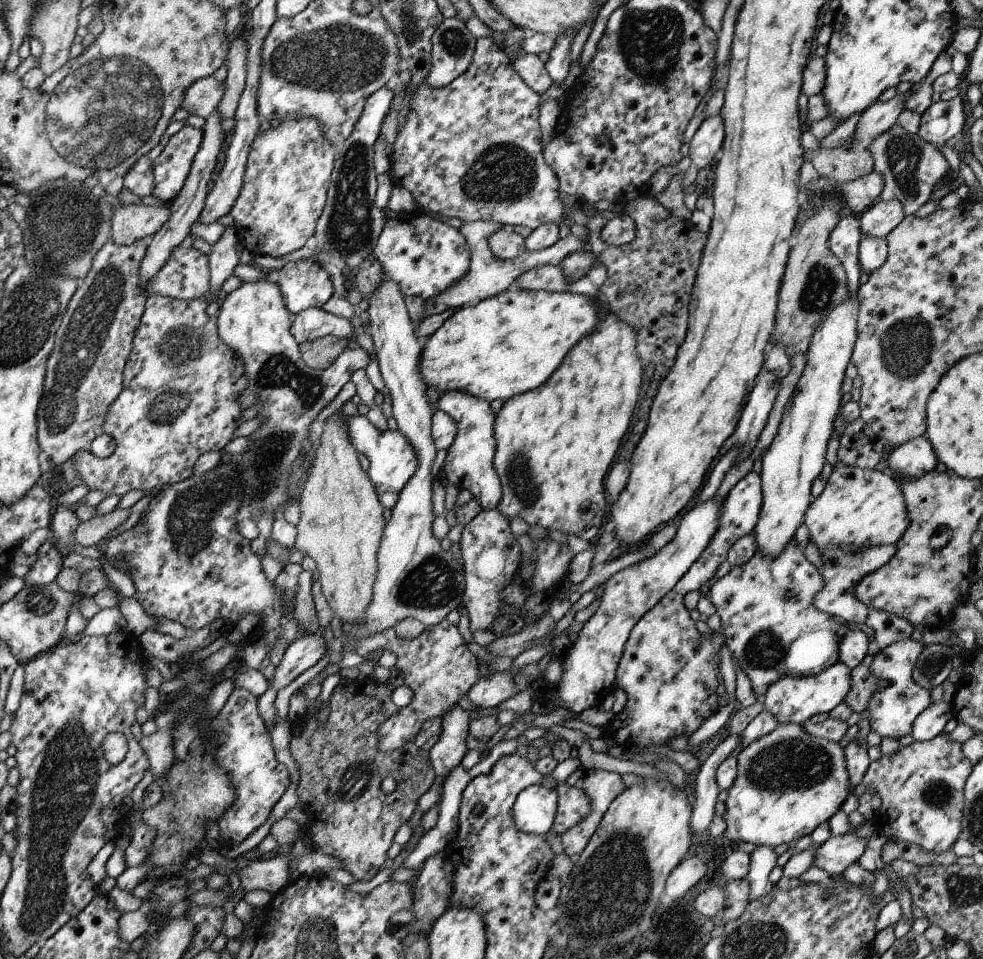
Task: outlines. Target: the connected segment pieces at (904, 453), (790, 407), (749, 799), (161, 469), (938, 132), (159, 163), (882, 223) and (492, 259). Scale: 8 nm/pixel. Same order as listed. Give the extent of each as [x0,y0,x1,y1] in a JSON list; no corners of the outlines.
[[887,437,938,480],[753,293,859,559],[723,724,850,847],[72,294,249,497],[917,95,966,147],[149,124,203,206],[859,200,904,238],[425,221,588,318]]

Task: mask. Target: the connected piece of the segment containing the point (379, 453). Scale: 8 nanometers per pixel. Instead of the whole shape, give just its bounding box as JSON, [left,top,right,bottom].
[345,414,419,510]

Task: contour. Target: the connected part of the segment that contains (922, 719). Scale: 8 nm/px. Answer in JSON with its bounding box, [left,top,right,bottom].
[911,699,952,741]

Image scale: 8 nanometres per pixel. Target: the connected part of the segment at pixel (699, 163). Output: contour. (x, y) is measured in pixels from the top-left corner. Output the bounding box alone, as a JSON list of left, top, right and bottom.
[689,113,725,170]

